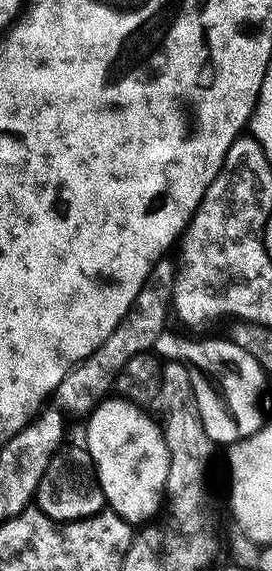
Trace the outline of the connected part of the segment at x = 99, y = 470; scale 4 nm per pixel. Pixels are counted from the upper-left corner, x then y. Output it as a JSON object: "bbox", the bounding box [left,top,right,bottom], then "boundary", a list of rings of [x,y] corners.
{"bbox":[83,396,169,527],"boundary":[[[110,396],[94,407],[84,422],[83,447],[93,460],[93,470],[101,484],[106,506],[137,527],[152,522],[162,512],[169,448],[158,418],[156,421],[151,414],[144,413],[136,400],[121,397]]]}

